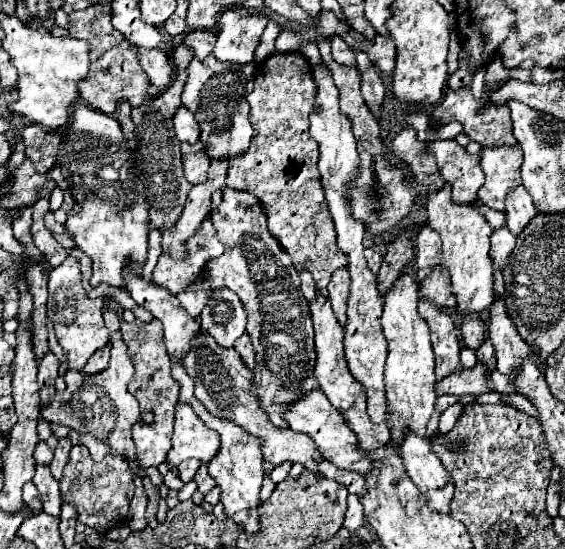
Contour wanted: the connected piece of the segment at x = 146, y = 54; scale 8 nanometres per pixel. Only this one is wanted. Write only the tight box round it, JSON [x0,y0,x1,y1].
[138,48,174,90]

